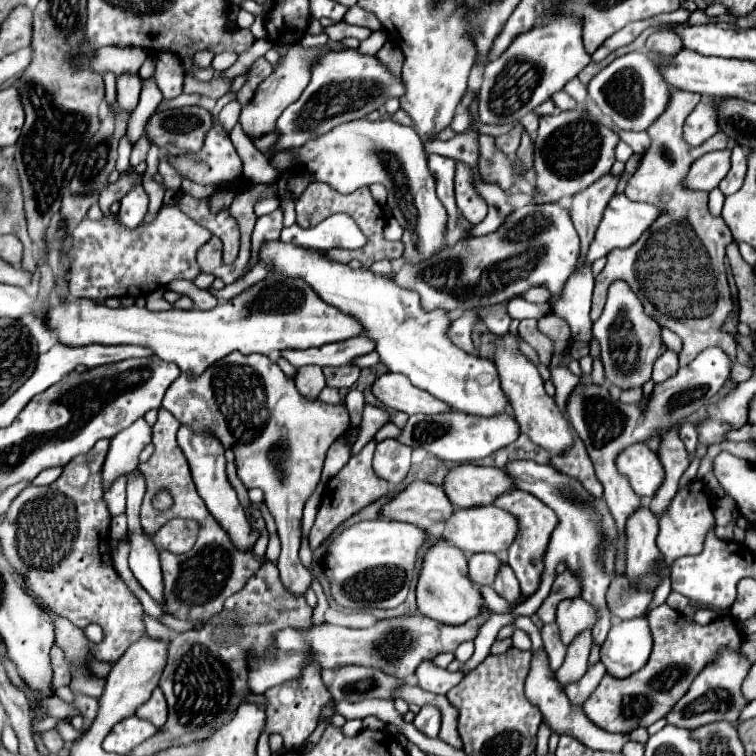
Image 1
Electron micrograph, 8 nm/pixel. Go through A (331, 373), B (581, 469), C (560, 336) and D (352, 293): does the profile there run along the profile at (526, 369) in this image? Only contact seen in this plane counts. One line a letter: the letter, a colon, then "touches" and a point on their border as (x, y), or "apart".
A: apart
B: touches (566, 450)
C: apart
D: touches (501, 385)

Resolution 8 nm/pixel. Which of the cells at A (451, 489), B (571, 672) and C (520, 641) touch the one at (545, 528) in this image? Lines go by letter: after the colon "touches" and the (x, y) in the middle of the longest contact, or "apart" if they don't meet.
A: touches (503, 493)
B: apart
C: apart

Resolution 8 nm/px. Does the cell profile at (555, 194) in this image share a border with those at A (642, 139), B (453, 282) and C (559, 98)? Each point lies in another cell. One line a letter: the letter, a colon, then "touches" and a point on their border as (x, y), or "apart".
A: touches (616, 132)
B: touches (544, 202)
C: touches (568, 109)

